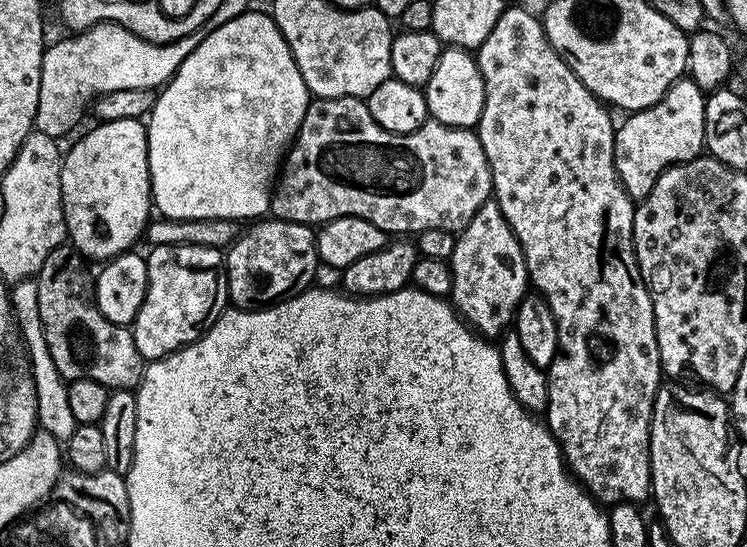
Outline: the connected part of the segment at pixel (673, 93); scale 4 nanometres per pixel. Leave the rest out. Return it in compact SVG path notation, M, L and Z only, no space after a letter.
M681 78L666 90L664 97L654 106L643 108L640 112L625 115L624 121L619 121L616 128L616 141L614 142L614 170L626 190L626 194L634 202L645 200L654 190L654 182L672 164L685 164L693 160L695 156L705 151L704 146L704 123L706 122L706 110L704 102L706 92L696 85L691 78Z

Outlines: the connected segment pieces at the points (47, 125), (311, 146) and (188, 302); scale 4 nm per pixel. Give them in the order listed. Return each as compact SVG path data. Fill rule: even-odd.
M105 22L77 31L69 40L49 43L42 58L38 110L34 128L42 134L63 138L101 92L159 89L171 80L182 62L200 45L201 37L183 36L169 44L144 40L121 24Z
M347 96L333 100L316 98L309 103L306 118L300 127L300 133L292 141L292 146L288 150L282 171L278 176L278 183L272 194L270 212L277 220L289 220L309 226L329 224L334 218L353 216L354 218L366 218L366 222L374 222L374 226L378 226L378 230L382 230L386 234L415 234L422 230L446 230L459 234L468 225L470 218L474 218L474 214L478 214L480 207L489 203L491 196L492 175L490 174L490 166L486 162L486 150L482 150L480 137L473 129L446 126L442 122L429 118L425 120L422 126L418 126L418 130L414 130L410 134L394 134L382 130L378 126L378 122L374 122L367 103L359 96Z
M172 244L158 245L151 251L152 253L147 253L146 256L148 262L146 298L130 325L132 337L138 346L138 354L148 362L161 360L171 352L178 352L187 344L200 340L230 304L228 279L224 273L225 253L221 249L207 248L202 245Z

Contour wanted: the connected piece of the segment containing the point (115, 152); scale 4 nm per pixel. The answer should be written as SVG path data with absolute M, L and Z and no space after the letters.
M143 119L139 120L106 120L95 125L97 128L92 128L85 134L81 140L76 140L72 144L72 149L63 153L61 162L61 206L65 216L65 230L67 239L72 247L85 256L89 261L107 262L113 260L116 256L121 256L123 252L135 249L136 239L145 235L145 229L150 223L150 217L154 212L152 203L152 179L150 178L150 170L148 169L148 129Z

